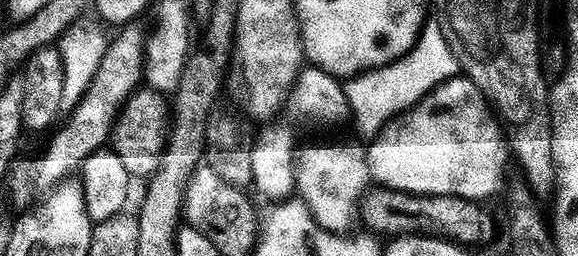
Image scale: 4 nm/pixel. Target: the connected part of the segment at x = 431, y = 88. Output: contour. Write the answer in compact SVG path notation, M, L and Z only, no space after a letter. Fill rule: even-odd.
M429 22L421 30L416 46L403 59L397 59L387 67L368 69L347 80L351 118L356 118L356 127L362 134L379 136L379 131L388 122L391 124L397 117L411 111L416 104L425 102L443 83L457 78L460 74L460 62L450 49L439 23Z

